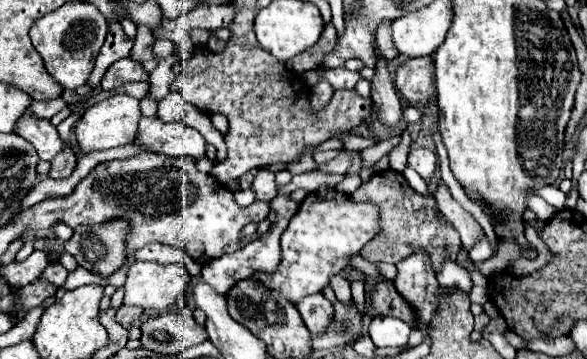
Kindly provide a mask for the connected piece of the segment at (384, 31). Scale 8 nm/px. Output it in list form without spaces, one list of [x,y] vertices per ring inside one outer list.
[[[385,22],[379,28],[379,32],[376,32],[376,43],[379,56],[381,54],[381,57],[385,58],[385,60],[397,58],[397,50],[395,50],[395,46],[391,42],[391,22]]]

